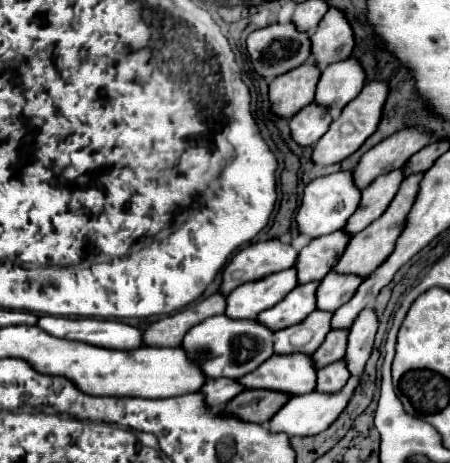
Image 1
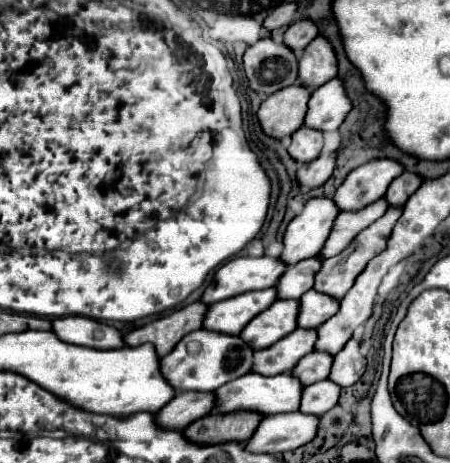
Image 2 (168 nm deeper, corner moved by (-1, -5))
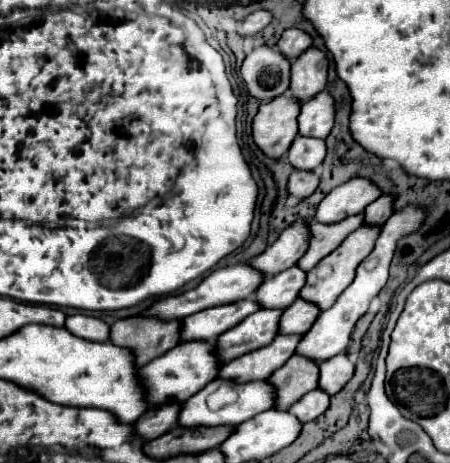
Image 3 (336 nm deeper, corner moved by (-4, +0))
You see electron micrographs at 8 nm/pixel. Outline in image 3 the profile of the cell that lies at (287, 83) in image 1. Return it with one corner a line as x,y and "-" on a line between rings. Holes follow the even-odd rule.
286,94
260,104
252,122
252,138
268,158
282,158
298,136
298,110
300,102

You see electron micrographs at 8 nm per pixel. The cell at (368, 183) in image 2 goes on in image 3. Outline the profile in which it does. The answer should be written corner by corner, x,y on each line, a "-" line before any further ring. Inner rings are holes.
354,178
346,184
334,188
316,210
316,220
322,224
334,224
344,216
362,214
364,208
380,196
378,186
370,184
366,178

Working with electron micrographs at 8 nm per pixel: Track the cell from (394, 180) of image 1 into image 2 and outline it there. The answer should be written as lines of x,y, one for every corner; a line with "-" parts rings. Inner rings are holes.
381,197
379,201
373,201
371,205
367,205
365,209
341,211
335,225
333,225
333,231
319,255
323,259
327,259
327,257
341,253
361,233
363,227
367,227
367,225
375,223
379,217
383,217
387,207
389,207
387,201
383,201
383,197

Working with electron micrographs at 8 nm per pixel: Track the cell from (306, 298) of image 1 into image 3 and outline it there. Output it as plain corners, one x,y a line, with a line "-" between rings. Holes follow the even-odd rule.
258,310
242,320
242,324
226,330
216,340
216,352
220,360
228,362
252,350
268,346
278,334
280,314
280,310

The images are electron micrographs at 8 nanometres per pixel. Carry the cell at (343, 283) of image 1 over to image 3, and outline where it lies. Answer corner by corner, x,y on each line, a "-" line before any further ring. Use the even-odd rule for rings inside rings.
298,298
290,308
282,312
278,334
304,334
310,330
318,314
320,310
314,304

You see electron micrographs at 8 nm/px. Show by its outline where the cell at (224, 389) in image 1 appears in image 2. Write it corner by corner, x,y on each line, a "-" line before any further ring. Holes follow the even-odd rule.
177,393
173,401
169,401
157,413
157,423
167,429
183,431
191,421
205,417
217,407
215,393

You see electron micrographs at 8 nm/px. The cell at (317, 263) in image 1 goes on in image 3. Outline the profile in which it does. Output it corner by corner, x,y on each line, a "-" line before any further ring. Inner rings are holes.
292,266
272,278
264,278
256,290
258,304
262,304
262,308
284,310
298,298
304,282
306,272
302,272
298,266

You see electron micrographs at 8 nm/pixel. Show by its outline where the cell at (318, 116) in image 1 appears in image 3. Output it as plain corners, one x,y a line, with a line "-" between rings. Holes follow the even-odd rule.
298,136
288,150
288,162
296,170
306,170
306,172
316,170
322,164
324,156
326,156
326,144
324,140
318,138

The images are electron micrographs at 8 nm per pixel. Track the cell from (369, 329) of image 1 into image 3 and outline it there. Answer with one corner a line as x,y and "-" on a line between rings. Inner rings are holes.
338,354
326,362
320,362
318,368
320,368
318,388
322,388
330,396
340,392
354,374
354,364
348,360
346,354

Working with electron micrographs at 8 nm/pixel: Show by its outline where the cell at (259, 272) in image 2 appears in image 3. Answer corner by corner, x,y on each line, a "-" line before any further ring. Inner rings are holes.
238,264
238,266
232,266
232,268
218,268
212,274
208,274
196,288
182,292
182,294
176,294
176,296
160,298
140,316
152,314
152,316
162,316
164,320
174,320
174,316
178,316
182,320
182,318
186,318
186,316
190,316
198,310
206,310
206,308
212,308
212,306
222,306
222,304
254,298
254,292
260,286
260,282
262,282
262,274
248,264

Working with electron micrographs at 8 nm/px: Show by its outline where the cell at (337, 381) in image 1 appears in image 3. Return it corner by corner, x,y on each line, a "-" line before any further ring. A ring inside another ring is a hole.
312,390
306,396
302,396
296,404
292,404
292,408
288,410
290,414
294,414
302,424
316,420
322,412
326,412
326,408
330,406
330,396
322,390

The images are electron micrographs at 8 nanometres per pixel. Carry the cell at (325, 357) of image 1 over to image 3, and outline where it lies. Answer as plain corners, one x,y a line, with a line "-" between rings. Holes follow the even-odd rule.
292,356
286,360
284,366
280,366
270,378
268,384
274,386
276,392
276,402
274,402
274,410
288,410
294,402
298,402
306,392
312,392
314,388
318,388
318,364
304,358
304,356

